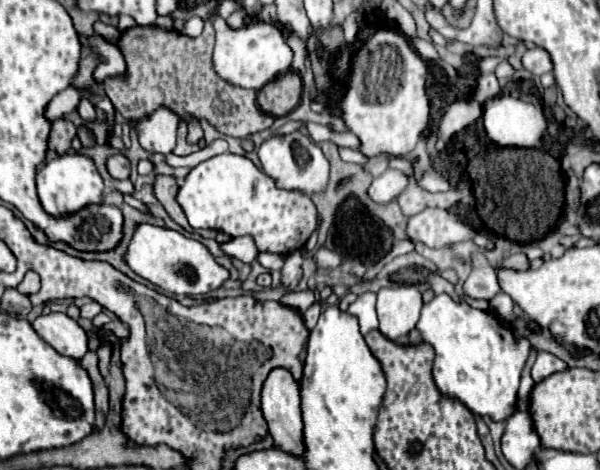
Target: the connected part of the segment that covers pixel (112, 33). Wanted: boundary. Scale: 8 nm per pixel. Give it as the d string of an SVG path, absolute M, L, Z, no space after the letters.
M96 22L96 24L94 24L94 32L96 32L100 38L104 38L106 42L110 42L110 44L116 44L116 42L120 40L120 30L114 28L114 26L106 26L106 24L102 24L102 22Z

